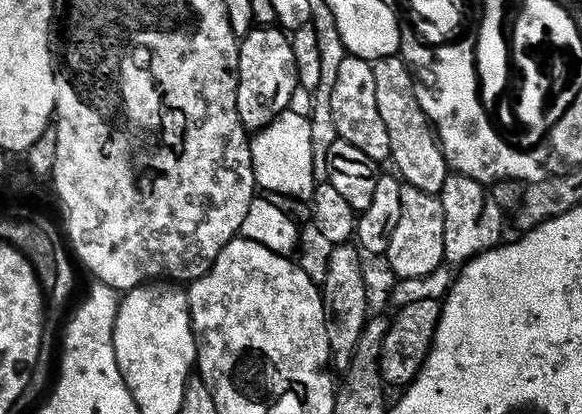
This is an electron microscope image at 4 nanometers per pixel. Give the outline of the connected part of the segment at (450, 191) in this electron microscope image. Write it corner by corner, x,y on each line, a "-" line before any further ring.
454,173
447,176
440,200
444,207
444,255
447,266
461,267
481,253
503,244
504,212
491,200
491,194
482,182
463,173

